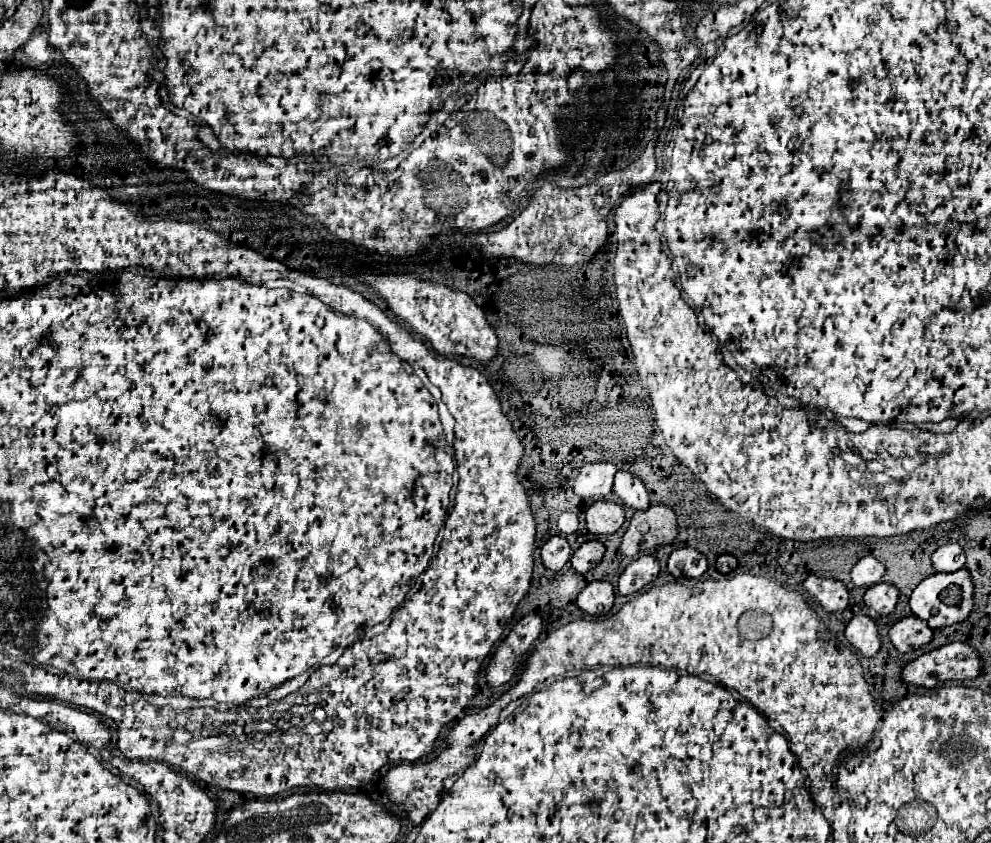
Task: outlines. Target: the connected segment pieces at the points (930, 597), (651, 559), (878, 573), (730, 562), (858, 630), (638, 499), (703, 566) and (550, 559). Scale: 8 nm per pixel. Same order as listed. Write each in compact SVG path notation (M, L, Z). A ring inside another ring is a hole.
M960 568L960 570L950 572L950 574L932 574L932 576L928 576L912 592L910 608L932 630L968 620L972 610L974 610L974 582L970 578L970 572L966 568Z
M640 556L638 560L634 560L622 574L618 580L618 592L622 596L628 594L636 594L640 592L644 586L652 584L660 574L660 562L656 560L656 556Z
M866 556L862 560L856 562L856 566L852 568L852 582L856 586L874 586L880 580L874 578L882 578L884 576L884 564L872 556Z
M724 554L724 556L720 556L720 558L716 560L716 568L718 568L718 572L722 572L722 574L730 574L730 572L734 572L734 570L738 568L738 560L736 560L734 556Z
M858 614L858 616L854 616L850 620L850 624L846 626L846 638L866 658L876 656L880 646L882 646L880 634L878 634L878 626L876 626L874 618L864 616L864 614Z
M624 470L616 472L614 492L626 506L630 506L634 510L646 510L650 506L648 494L646 494L646 488L644 488L642 480L632 476L630 472L624 472Z
M678 548L668 558L668 572L674 578L700 578L708 570L706 556L694 548Z
M552 536L544 546L542 546L542 562L546 568L558 572L562 570L562 566L570 560L570 546L566 542L566 538L562 536Z

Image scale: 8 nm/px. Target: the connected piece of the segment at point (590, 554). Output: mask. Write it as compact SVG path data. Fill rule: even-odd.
M590 540L590 542L584 542L572 556L572 566L580 572L580 574L586 574L588 570L592 570L594 566L600 564L602 556L606 552L606 546L598 540Z

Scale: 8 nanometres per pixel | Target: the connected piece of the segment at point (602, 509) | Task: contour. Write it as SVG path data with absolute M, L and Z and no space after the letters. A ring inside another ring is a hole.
M598 500L586 510L586 528L592 534L614 534L624 520L624 508L610 500Z

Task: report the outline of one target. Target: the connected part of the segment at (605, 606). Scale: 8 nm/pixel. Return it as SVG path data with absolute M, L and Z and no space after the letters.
M597 580L590 582L576 600L578 608L592 616L608 614L614 604L614 588L608 581Z

